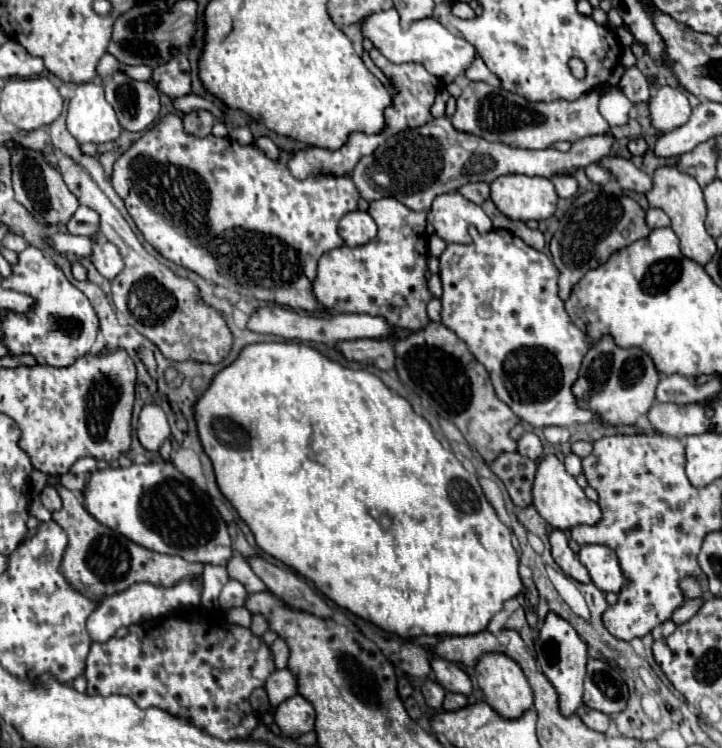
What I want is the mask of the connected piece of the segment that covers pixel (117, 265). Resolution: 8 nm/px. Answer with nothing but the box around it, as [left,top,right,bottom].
[90,242,124,280]

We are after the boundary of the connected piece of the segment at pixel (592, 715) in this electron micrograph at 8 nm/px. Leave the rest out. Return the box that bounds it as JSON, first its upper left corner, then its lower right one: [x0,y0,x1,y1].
[576,704,610,732]

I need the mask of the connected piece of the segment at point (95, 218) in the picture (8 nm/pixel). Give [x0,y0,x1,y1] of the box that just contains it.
[68,206,100,236]

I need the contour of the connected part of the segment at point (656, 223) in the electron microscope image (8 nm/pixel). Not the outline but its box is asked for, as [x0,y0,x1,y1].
[646,208,670,230]

